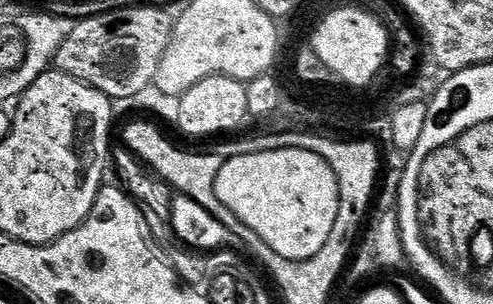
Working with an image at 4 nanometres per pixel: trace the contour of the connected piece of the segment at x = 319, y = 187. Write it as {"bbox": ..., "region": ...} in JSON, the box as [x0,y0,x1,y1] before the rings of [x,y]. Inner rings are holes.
{"bbox":[213,148,339,262],"region":[[[278,148],[277,151],[254,152],[252,155],[234,156],[224,160],[221,164],[221,170],[218,172],[216,183],[213,186],[213,192],[216,194],[217,203],[221,207],[224,205],[236,217],[235,221],[237,223],[252,229],[275,254],[284,257],[289,262],[306,261],[315,256],[316,253],[321,252],[322,246],[330,239],[330,232],[334,229],[334,222],[339,212],[339,190],[334,172],[318,155],[308,151],[300,151],[298,148]]]}

